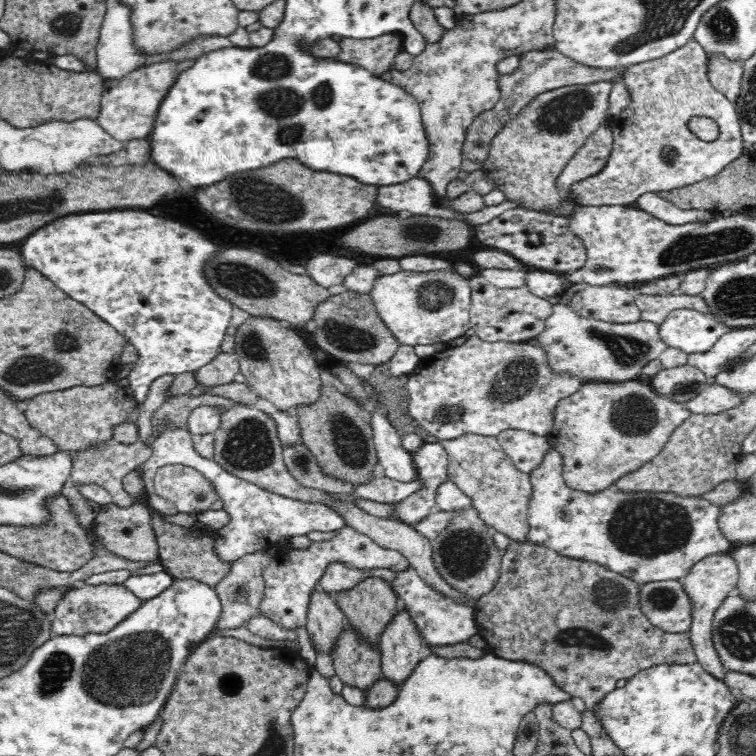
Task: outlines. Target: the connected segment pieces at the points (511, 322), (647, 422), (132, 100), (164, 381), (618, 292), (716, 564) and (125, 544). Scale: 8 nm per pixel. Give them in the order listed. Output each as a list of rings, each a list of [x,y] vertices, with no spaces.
[[[482,274],[467,278],[471,288],[471,308],[469,318],[472,332],[485,342],[525,343],[538,337],[545,328],[546,318],[551,316],[553,306],[546,299],[536,296],[530,289],[498,288],[489,283]]]
[[[639,381],[584,383],[581,390],[560,400],[554,428],[548,434],[553,449],[565,457],[563,477],[568,488],[595,493],[612,488],[627,472],[658,455],[670,435],[692,416],[685,403],[674,402]]]
[[[168,59],[153,62],[133,71],[119,79],[105,79],[105,91],[101,96],[101,110],[96,119],[104,130],[116,140],[145,139],[154,130],[156,116],[170,88],[176,84],[176,78],[180,76],[181,61]]]
[[[172,374],[154,380],[154,382],[151,383],[150,391],[148,391],[145,399],[140,402],[136,423],[139,430],[139,438],[142,442],[150,444],[149,438],[151,437],[151,430],[153,429],[151,424],[153,412],[158,410],[169,397],[168,394],[170,394],[174,380],[175,376]]]
[[[618,284],[570,285],[561,293],[561,302],[581,316],[617,324],[629,324],[641,320],[634,292]]]
[[[718,554],[708,556],[694,564],[690,572],[680,582],[685,593],[691,602],[691,625],[688,630],[691,643],[697,656],[697,661],[712,675],[718,679],[725,678],[725,669],[722,666],[718,653],[713,645],[712,620],[716,610],[722,606],[722,602],[737,589],[737,580],[739,579],[739,568],[734,557],[729,554]]]
[[[112,502],[101,505],[93,520],[93,531],[112,553],[132,561],[158,560],[158,539],[152,528],[152,509],[144,503],[132,503],[129,507]]]

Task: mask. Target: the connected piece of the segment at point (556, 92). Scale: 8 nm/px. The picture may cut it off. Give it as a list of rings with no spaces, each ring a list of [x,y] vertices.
[[[598,81],[594,84],[566,86],[542,92],[535,96],[516,117],[503,125],[503,129],[492,139],[490,154],[485,164],[482,164],[482,170],[492,179],[495,188],[503,192],[504,199],[521,201],[522,207],[538,212],[546,212],[554,207],[557,209],[562,196],[557,193],[555,180],[568,161],[594,134],[599,124],[610,118],[608,110],[612,85],[613,83],[609,81]]]

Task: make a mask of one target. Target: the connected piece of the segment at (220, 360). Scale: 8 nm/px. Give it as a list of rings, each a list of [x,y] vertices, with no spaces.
[[[221,352],[196,372],[200,386],[220,386],[234,381],[239,374],[239,360],[235,352]]]

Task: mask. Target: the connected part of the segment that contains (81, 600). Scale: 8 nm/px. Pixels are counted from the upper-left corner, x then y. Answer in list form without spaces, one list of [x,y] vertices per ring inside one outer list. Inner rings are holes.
[[[86,584],[76,585],[66,593],[52,612],[52,634],[78,635],[88,633],[105,633],[117,626],[132,611],[140,606],[140,600],[123,585],[102,584],[91,586]]]

